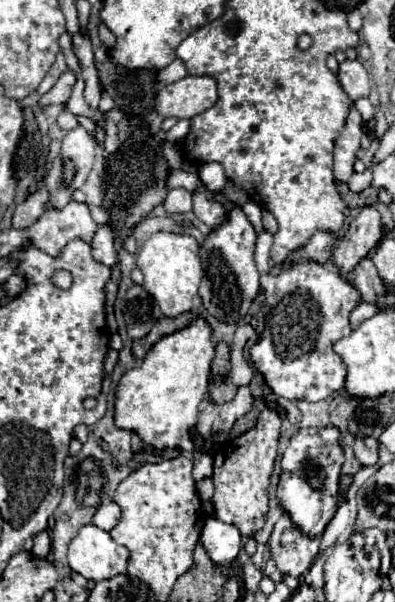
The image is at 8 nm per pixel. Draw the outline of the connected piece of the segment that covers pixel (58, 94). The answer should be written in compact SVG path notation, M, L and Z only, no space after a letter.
M71 70L63 72L61 78L57 80L57 84L39 98L39 106L45 108L45 106L51 106L51 104L65 104L71 96L71 88L75 84L75 74Z

